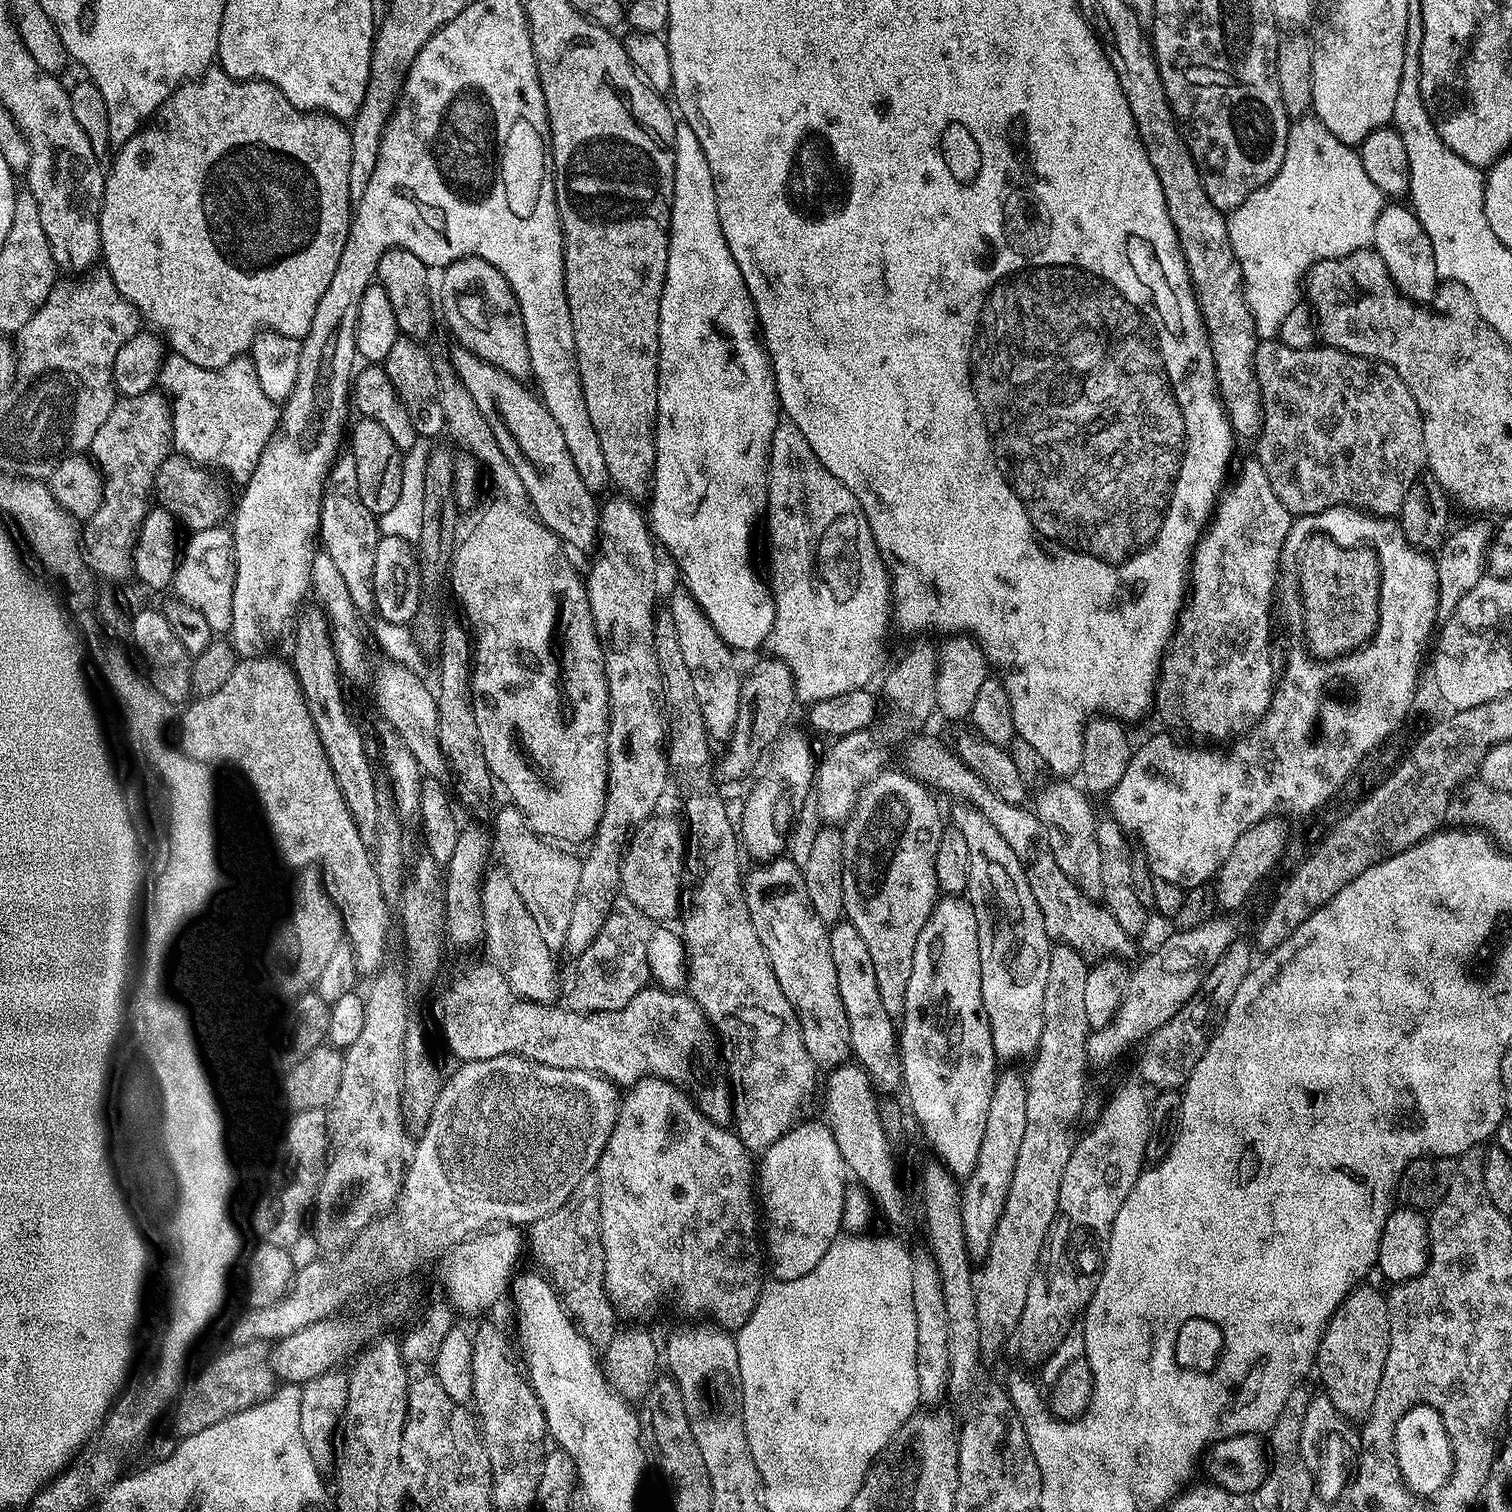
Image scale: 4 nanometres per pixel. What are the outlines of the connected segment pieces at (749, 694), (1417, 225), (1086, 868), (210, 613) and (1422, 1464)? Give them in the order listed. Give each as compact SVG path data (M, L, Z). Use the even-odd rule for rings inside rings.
M767 658L752 668L752 673L743 677L740 685L740 709L732 747L732 772L744 776L756 764L767 744L775 745L781 739L780 731L792 716L792 707L797 707L796 680L785 660Z
M1400 202L1385 203L1374 228L1372 244L1382 262L1386 262L1386 270L1401 296L1417 306L1428 306L1435 301L1438 277L1434 266L1434 248L1430 246L1430 238L1426 238L1426 230L1422 230L1422 222L1418 222L1411 207L1404 205L1403 208Z
M1072 782L1056 783L1060 784L1050 785L1034 803L1036 815L1050 829L1050 850L1054 850L1054 862L1062 866L1062 874L1066 874L1084 896L1095 902L1103 901L1102 850L1098 850L1096 841L1097 813L1092 813L1092 804L1087 800L1089 797L1079 787L1076 789L1068 784Z
M217 526L193 532L187 538L188 545L185 548L183 545L176 562L176 572L172 575L171 591L176 591L181 605L200 611L208 625L223 625L232 615L232 591L236 577L231 531Z
M1419 1404L1406 1414L1402 1414L1396 1427L1396 1461L1400 1467L1400 1476L1417 1497L1435 1497L1452 1479L1454 1475L1452 1443L1448 1437L1448 1428L1438 1410Z

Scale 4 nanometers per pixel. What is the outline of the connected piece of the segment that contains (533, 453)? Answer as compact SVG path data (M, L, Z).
M456 346L456 349L454 350L451 349L450 355L452 358L452 368L458 374L458 378L462 382L462 386L466 386L466 390L470 390L470 398L474 398L474 402L478 406L478 410L482 410L482 418L486 418L486 422L490 422L490 430L494 430L494 438L498 438L498 446L502 446L502 454L506 454L506 458L514 466L514 470L518 470L518 478L520 479L520 481L522 482L522 486L524 487L524 496L526 497L526 500L529 500L529 502L532 503L533 509L531 508L531 511L534 513L536 519L539 520L541 524L546 525L546 527L548 527L548 529L551 530L556 536L559 536L561 541L563 541L565 545L573 544L573 546L576 548L590 547L589 549L591 549L593 545L597 543L597 540L598 540L598 500L595 500L595 498L592 497L592 496L595 496L593 489L588 488L586 486L586 482L582 482L582 478L580 477L580 475L578 475L578 470L574 467L574 458L570 458L570 450L566 450L566 442L564 441L564 439L562 439L562 430L554 422L554 417L550 415L550 410L546 410L546 406L544 405L543 400L540 399L539 395L537 395L537 393L533 391L533 389L529 387L529 385L528 385L529 389L527 388L526 385L524 385L525 381L523 379L517 378L515 376L511 376L510 374L506 374L498 366L494 366L490 362L486 362L482 358L478 358L478 354L474 354L468 348L465 348L463 346Z

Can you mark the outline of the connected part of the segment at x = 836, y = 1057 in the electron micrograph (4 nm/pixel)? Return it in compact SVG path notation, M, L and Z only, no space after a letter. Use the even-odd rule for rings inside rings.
M772 858L767 862L757 863L752 873L747 873L744 880L744 897L750 910L750 918L754 922L754 930L758 930L758 938L770 958L770 966L774 970L774 978L778 978L778 986L782 986L782 994L796 1011L802 1030L802 1042L806 1046L806 1054L820 1070L831 1070L839 1064L849 1063L852 1056L850 1028L846 1018L846 1010L842 1006L842 998L838 994L838 974L834 970L834 962L830 958L830 942L826 925L814 914L810 906L810 898L806 894L806 882L801 865L785 858Z

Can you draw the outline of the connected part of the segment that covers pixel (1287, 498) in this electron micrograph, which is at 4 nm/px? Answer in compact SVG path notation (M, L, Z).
M1279 339L1260 340L1254 354L1254 374L1258 378L1258 386L1262 394L1262 426L1260 435L1254 441L1255 459L1262 462L1266 470L1266 478L1270 478L1270 486L1274 486L1274 494L1291 512L1293 517L1316 516L1319 512L1328 512L1331 508L1340 508L1343 504L1352 510L1363 510L1376 518L1392 518L1400 511L1403 500L1417 483L1416 480L1426 468L1424 459L1424 419L1418 410L1418 402L1414 394L1402 382L1402 378L1394 371L1392 365L1384 364L1380 360L1367 360L1364 356L1355 356L1349 352L1343 352L1337 348L1327 346L1313 346L1294 350L1290 346L1280 343Z

